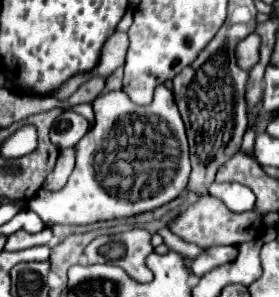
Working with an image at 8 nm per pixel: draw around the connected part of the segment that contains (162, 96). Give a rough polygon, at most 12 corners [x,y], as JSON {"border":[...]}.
{"border":[[174,96],[92,102],[76,168],[28,208],[46,228],[150,212],[188,184]]}

